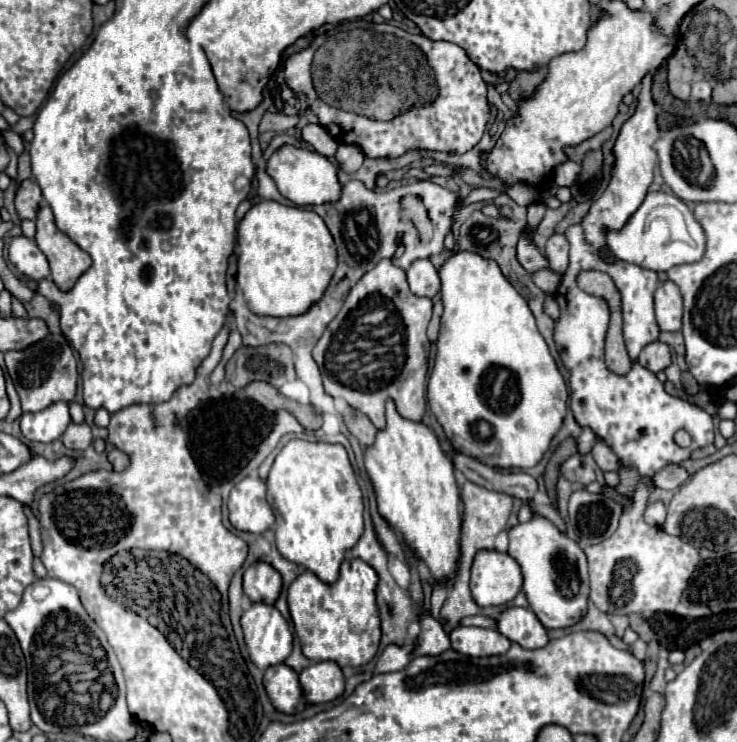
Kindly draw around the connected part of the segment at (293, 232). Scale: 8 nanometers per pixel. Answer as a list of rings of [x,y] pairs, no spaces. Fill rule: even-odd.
[[[276,201],[256,203],[238,225],[238,273],[236,281],[254,315],[260,317],[296,317],[318,303],[336,269],[336,245],[322,221],[310,209],[280,205]]]

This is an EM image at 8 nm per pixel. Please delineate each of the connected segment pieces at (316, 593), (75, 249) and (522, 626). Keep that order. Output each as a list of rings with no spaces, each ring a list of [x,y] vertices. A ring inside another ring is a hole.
[[[346,559],[340,567],[340,579],[334,585],[320,581],[304,571],[288,587],[288,609],[302,653],[310,661],[334,661],[340,667],[366,665],[378,651],[380,619],[376,609],[376,571],[358,559]]]
[[[40,207],[36,227],[36,245],[48,257],[54,283],[60,291],[70,291],[78,277],[90,267],[90,255],[82,251],[68,235],[56,229],[54,215],[48,207]]]
[[[510,607],[496,621],[498,631],[506,635],[510,641],[522,645],[524,649],[538,649],[550,641],[546,627],[538,621],[532,609]]]

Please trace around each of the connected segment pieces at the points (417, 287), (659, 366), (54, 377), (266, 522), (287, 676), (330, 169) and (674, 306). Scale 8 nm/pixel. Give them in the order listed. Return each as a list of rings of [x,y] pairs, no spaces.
[[[418,259],[406,271],[408,283],[414,295],[418,297],[434,297],[440,291],[440,277],[436,267],[428,259]]]
[[[660,341],[650,343],[650,345],[646,345],[644,351],[640,353],[638,363],[640,363],[642,367],[654,371],[654,373],[664,371],[664,369],[672,363],[672,359],[670,359],[670,347],[668,347],[666,343],[660,343]]]
[[[50,333],[42,341],[20,349],[4,353],[8,375],[14,381],[18,397],[22,401],[22,411],[42,411],[56,401],[70,403],[76,395],[78,383],[78,363],[74,351],[62,333]]]
[[[246,477],[232,487],[228,511],[230,523],[238,531],[264,533],[274,525],[274,513],[266,501],[266,483],[260,477]]]
[[[280,663],[280,665],[272,665],[270,669],[266,669],[264,687],[270,697],[270,703],[278,711],[288,713],[288,715],[296,715],[304,711],[306,699],[298,683],[298,673],[292,667]]]
[[[282,145],[268,159],[266,171],[278,185],[278,191],[296,205],[322,205],[322,203],[338,201],[340,197],[340,181],[336,175],[338,173],[336,167],[316,151],[294,147],[294,145]]]
[[[666,281],[654,293],[654,311],[660,331],[680,331],[682,327],[682,295],[680,289]]]

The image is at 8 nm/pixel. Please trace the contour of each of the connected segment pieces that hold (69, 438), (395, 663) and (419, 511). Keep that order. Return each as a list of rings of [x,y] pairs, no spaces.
[[[70,423],[62,435],[68,449],[86,449],[92,443],[92,431],[86,423]]]
[[[388,645],[388,647],[382,651],[382,655],[378,657],[378,663],[376,663],[374,675],[404,669],[404,667],[410,663],[410,659],[412,659],[412,649],[414,649],[414,645],[408,645],[408,647]]]
[[[386,401],[386,427],[380,429],[376,433],[374,443],[366,447],[364,467],[374,485],[380,515],[392,525],[392,529],[396,529],[402,535],[404,543],[412,547],[414,553],[426,563],[434,579],[438,581],[448,579],[458,569],[458,559],[460,559],[460,547],[458,547],[458,537],[460,537],[460,527],[462,527],[460,489],[454,477],[454,465],[442,451],[438,437],[422,421],[404,419],[396,411],[394,401]]]

